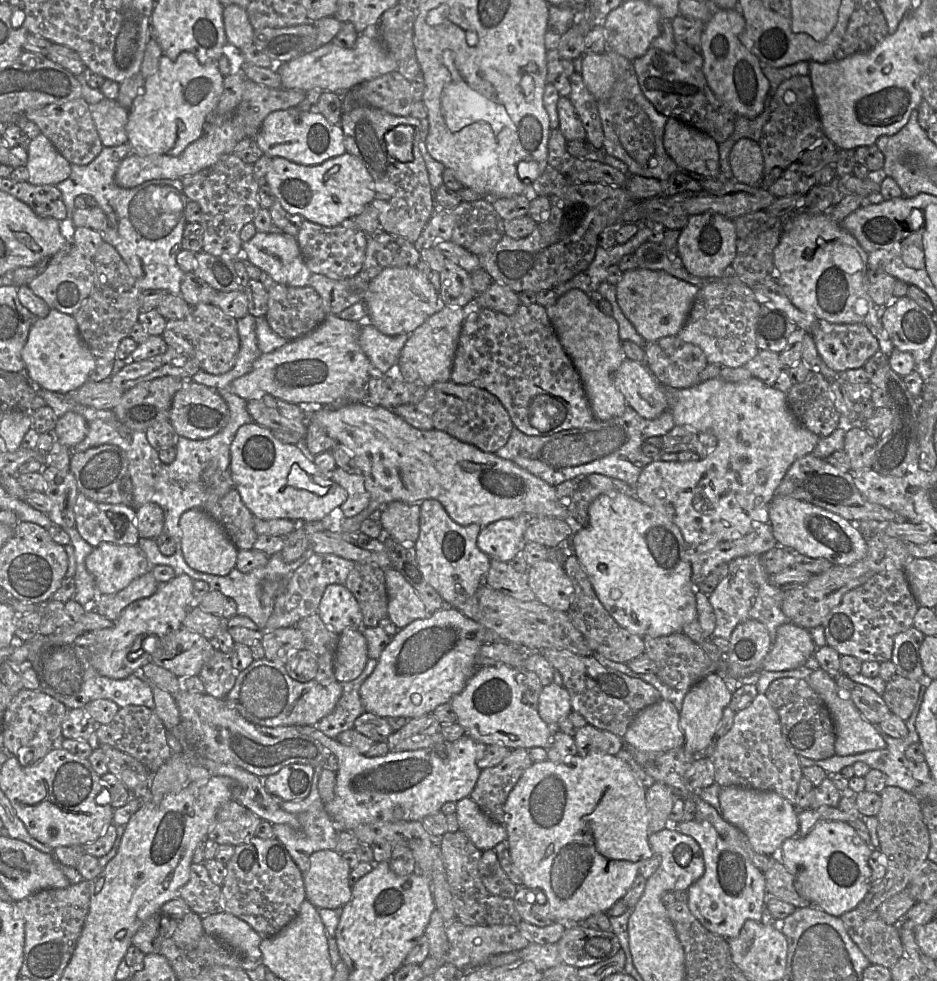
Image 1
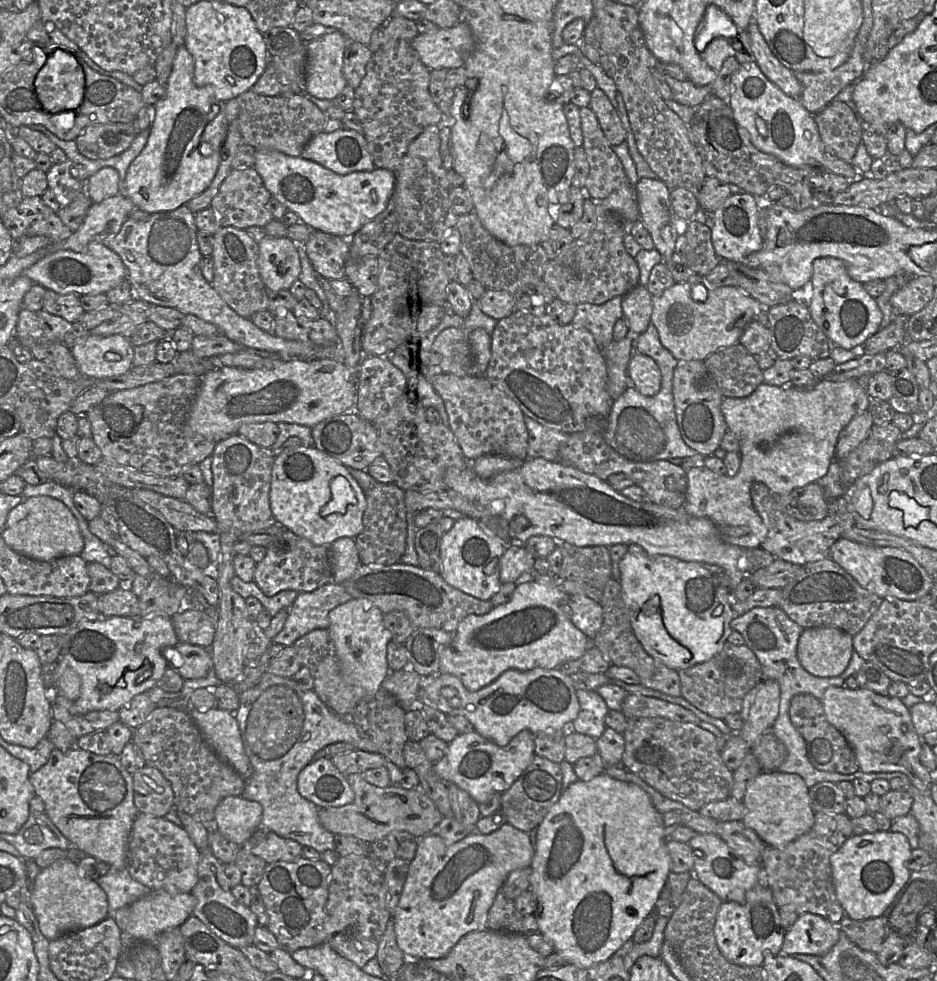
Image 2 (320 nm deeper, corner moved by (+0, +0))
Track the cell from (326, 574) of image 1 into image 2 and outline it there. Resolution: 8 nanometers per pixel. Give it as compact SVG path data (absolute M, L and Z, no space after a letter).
M329 582L312 591L299 593L288 609L283 629L273 638L273 643L293 646L302 636L315 629L329 626L329 612L351 600L342 584Z

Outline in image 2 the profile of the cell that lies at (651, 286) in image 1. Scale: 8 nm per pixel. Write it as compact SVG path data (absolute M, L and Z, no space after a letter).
M694 274L688 281L675 283L660 296L652 298L653 311L651 323L658 331L662 345L678 360L701 360L720 348L740 343L740 337L746 326L757 319L764 308L756 299L743 292L737 286L715 286L704 276Z

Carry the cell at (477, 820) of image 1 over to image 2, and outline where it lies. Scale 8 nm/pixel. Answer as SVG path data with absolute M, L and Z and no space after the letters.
M508 823L490 834L474 832L454 844L447 844L440 836L431 833L416 838L419 838L416 854L410 861L408 875L392 920L397 944L406 957L418 960L439 959L448 955L466 934L486 929L487 914L497 893L501 891L512 871L530 867L534 846L527 832Z

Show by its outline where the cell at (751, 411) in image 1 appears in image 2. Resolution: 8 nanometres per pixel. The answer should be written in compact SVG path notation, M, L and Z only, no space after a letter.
M818 379L811 387L773 386L761 383L749 396L725 397L721 403L721 412L728 430L740 441L739 455L741 464L733 477L715 473L702 465L686 470L687 492L682 508L690 515L706 517L723 529L734 526L747 526L751 532L740 537L725 536L731 544L743 548L759 547L767 535L767 527L755 510L750 488L754 482L764 483L774 495L785 495L795 488L806 486L826 475L829 465L835 460L835 449L839 434L857 414L867 410L870 401L866 388L857 379L830 381Z

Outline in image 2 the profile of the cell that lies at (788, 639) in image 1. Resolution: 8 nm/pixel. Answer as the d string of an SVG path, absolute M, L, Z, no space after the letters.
M832 626L805 628L797 645L797 658L813 676L836 677L847 668L853 653L853 636Z

